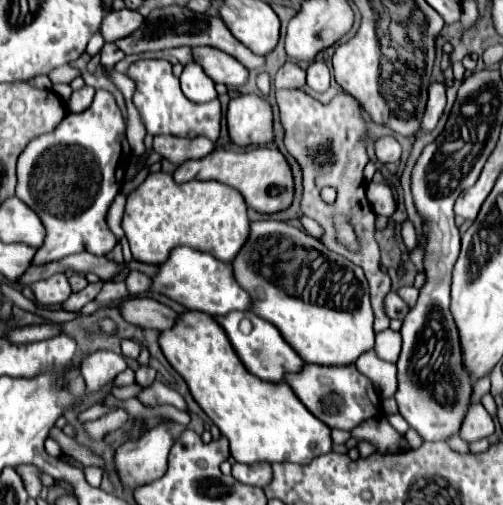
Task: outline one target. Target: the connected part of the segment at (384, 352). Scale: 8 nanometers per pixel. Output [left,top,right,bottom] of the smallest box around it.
[374,328,402,363]

